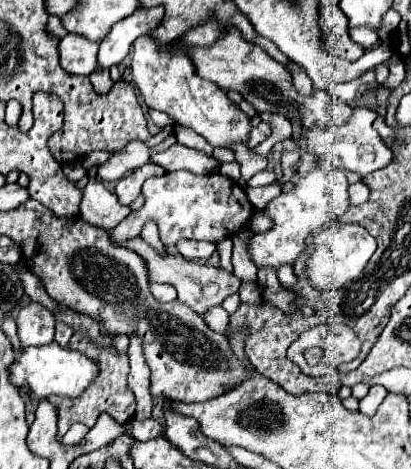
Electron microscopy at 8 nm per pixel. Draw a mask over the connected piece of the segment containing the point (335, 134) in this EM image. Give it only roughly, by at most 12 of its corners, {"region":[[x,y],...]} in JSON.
{"region":[[355,106],[343,128],[301,130],[299,152],[341,158],[367,176],[393,154],[373,130],[377,114]]}

